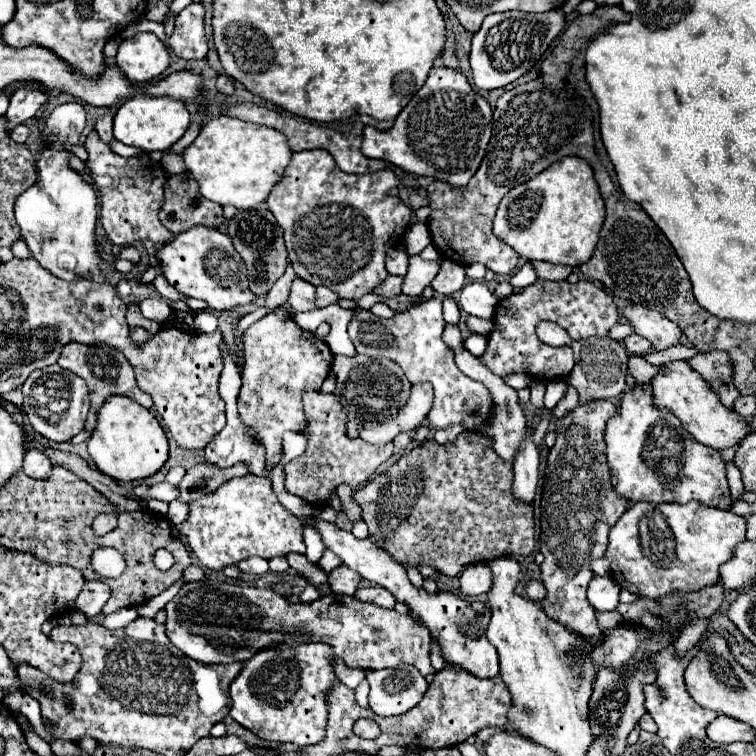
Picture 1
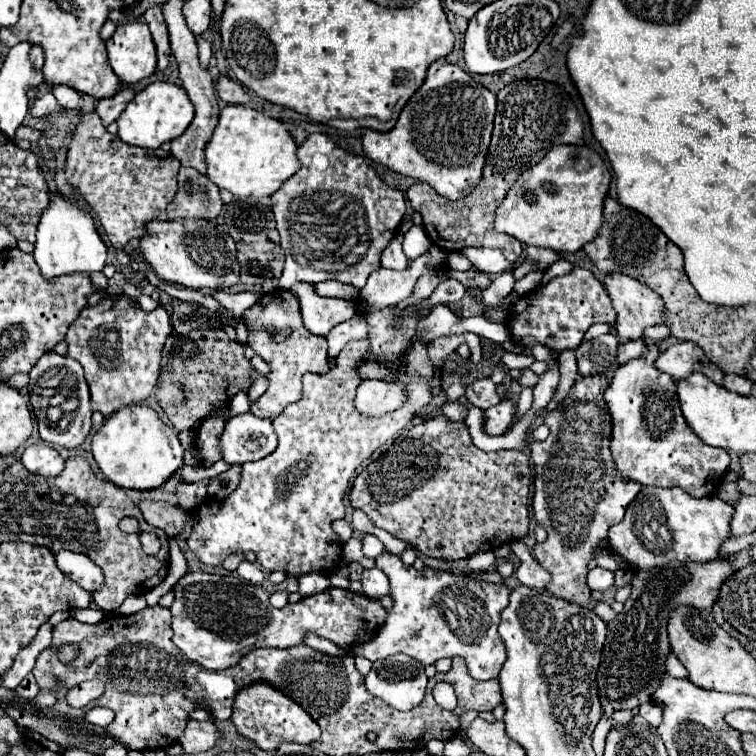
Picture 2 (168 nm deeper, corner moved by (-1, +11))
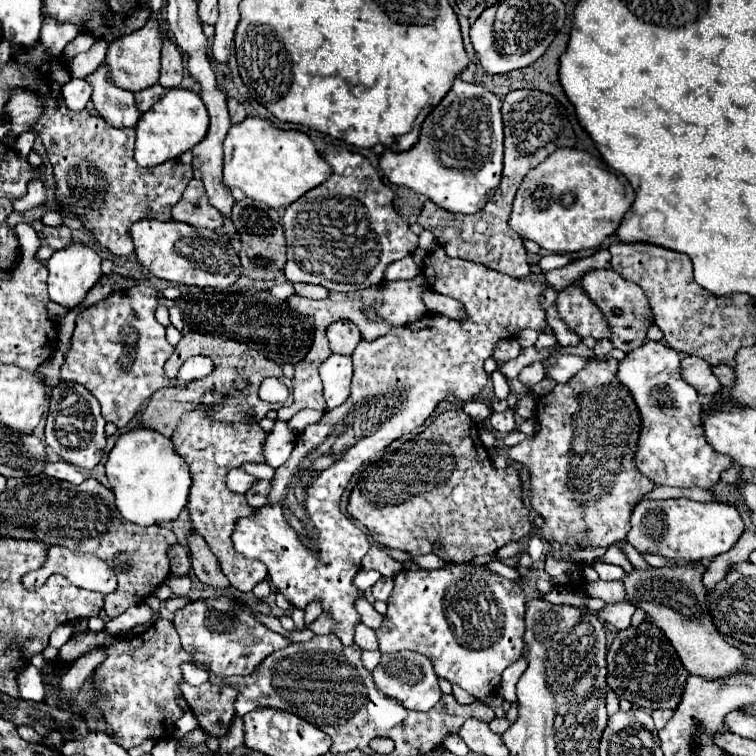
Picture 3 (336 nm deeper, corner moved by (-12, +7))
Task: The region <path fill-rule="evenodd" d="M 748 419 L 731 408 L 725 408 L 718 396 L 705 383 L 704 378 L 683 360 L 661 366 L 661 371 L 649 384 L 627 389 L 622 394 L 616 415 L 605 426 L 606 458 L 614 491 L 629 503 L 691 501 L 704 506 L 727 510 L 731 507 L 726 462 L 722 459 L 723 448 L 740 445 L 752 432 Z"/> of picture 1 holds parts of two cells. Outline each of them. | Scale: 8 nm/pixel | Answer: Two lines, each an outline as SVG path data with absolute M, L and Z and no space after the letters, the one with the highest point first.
M683 360L661 366L661 371L649 382L649 386L652 386L654 404L673 412L689 435L705 447L723 452L723 448L740 445L752 432L749 420L735 410L725 408L704 378Z
M649 384L624 391L616 415L606 423L605 444L611 484L630 504L695 501L724 510L731 507L722 452L698 443L673 412L657 407Z

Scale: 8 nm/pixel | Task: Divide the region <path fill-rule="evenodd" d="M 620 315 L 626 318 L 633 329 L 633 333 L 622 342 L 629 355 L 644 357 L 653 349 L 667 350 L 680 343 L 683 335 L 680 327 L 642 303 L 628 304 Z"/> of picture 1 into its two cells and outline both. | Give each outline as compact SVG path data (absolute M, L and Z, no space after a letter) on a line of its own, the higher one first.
M630 303L620 314L632 326L633 334L652 343L655 350L667 350L679 345L683 335L680 327L662 313L647 308L642 303Z
M633 333L627 336L627 338L624 338L622 343L629 355L644 357L645 354L649 354L653 350L652 343L649 340L645 340L642 336L637 336L637 334Z

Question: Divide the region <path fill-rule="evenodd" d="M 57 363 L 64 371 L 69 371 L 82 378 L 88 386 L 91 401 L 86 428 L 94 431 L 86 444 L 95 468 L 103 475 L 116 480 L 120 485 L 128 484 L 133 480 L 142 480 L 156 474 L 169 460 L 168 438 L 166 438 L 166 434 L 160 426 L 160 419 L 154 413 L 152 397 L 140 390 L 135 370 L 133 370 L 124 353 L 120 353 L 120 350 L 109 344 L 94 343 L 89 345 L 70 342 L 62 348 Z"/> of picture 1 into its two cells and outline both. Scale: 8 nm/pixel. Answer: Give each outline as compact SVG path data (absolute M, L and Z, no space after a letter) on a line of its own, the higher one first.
M70 342L62 348L60 359L58 360L64 371L74 373L75 376L82 378L89 389L90 410L88 411L88 420L86 420L86 428L94 430L97 423L97 415L109 396L127 396L137 402L143 408L153 410L153 400L146 392L140 390L135 370L127 360L124 353L120 350L104 343L82 344L80 342Z
M109 396L98 411L96 427L87 440L87 451L97 470L128 484L156 474L169 460L169 442L154 410L143 408L127 396Z

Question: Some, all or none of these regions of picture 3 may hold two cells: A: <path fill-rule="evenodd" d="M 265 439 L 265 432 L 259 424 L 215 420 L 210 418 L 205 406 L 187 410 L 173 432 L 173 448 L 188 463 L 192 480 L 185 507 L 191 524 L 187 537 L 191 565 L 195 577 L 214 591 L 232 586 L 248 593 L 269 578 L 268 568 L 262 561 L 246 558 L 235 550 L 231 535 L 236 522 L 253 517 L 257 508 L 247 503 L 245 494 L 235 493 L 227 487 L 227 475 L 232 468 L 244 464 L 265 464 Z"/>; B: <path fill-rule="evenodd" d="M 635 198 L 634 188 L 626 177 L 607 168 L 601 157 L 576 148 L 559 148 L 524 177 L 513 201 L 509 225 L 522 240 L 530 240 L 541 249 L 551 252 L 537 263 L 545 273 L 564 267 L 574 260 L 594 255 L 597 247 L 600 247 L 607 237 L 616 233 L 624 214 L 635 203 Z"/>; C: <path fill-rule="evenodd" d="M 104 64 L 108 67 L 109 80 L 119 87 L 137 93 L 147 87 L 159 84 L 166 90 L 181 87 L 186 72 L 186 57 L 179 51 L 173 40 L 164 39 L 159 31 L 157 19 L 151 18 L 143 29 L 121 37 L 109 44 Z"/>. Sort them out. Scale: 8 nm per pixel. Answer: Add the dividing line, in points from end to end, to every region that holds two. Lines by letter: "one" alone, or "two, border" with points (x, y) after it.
A: two, border (190, 531), (195, 532), (205, 541), (230, 585)
B: two, border (596, 249), (582, 248), (572, 252), (551, 254)
C: two, border (164, 39), (160, 49), (158, 83)

